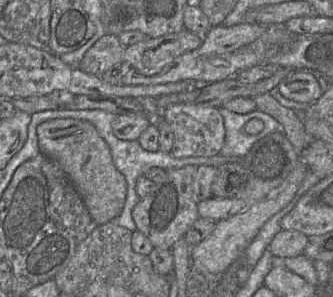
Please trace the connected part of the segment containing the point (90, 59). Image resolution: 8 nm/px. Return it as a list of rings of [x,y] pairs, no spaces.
[[[108,32],[87,50],[80,68],[87,73],[101,76],[112,66],[123,62],[124,52],[125,47],[117,35]]]

